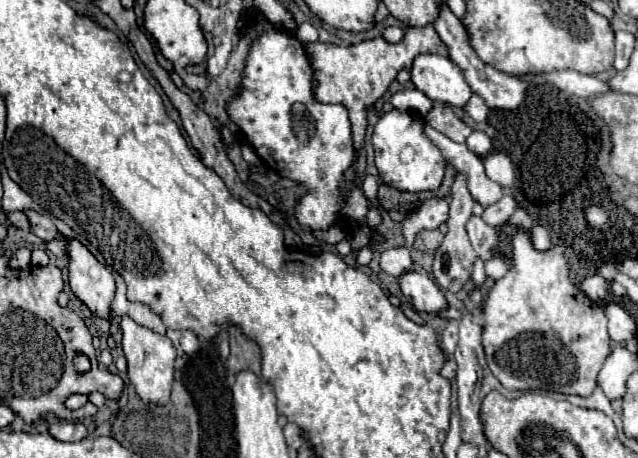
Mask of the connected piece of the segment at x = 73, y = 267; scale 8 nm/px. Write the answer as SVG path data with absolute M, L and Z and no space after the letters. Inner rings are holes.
M68 239L68 283L72 293L88 305L98 317L110 315L110 301L114 299L112 273L76 239Z

